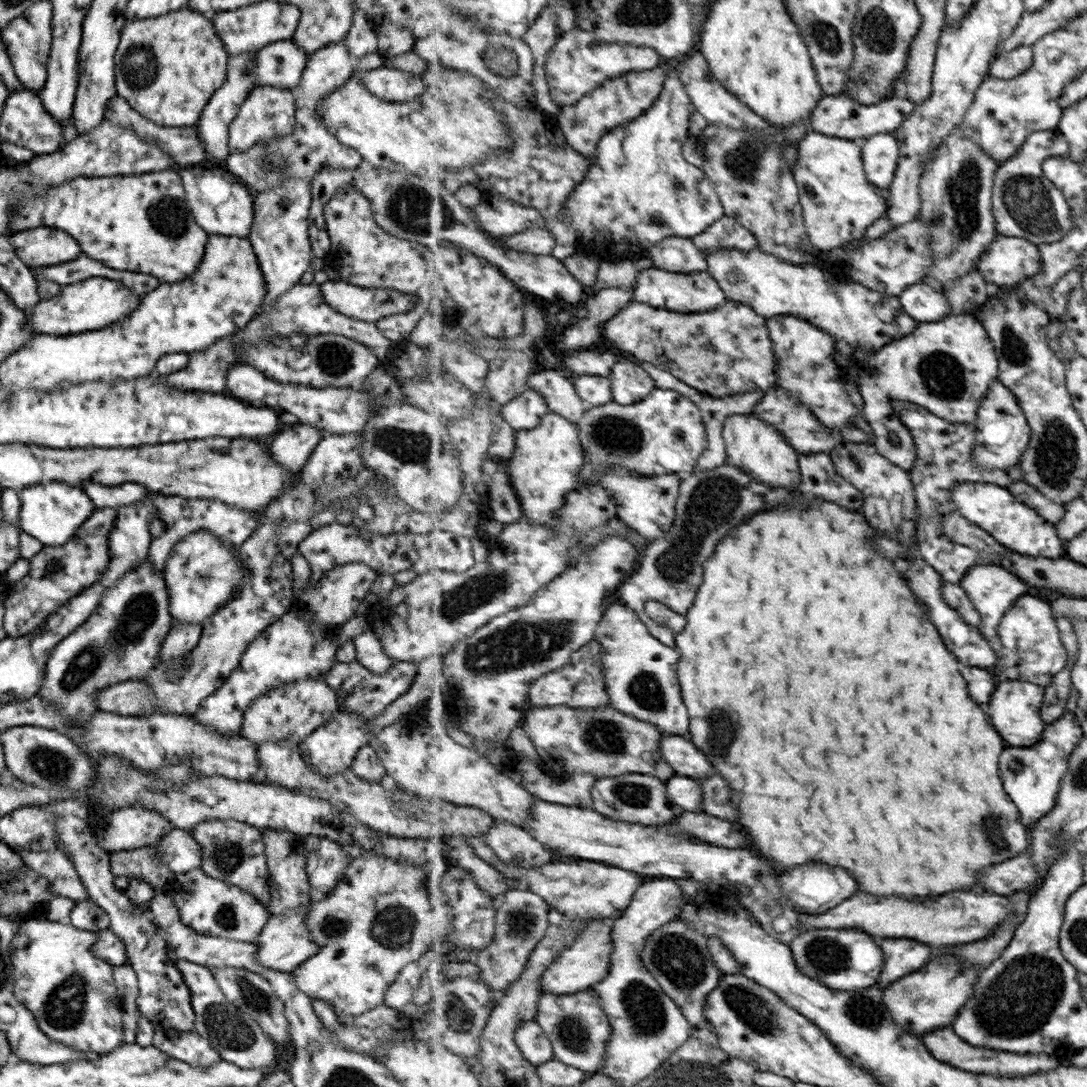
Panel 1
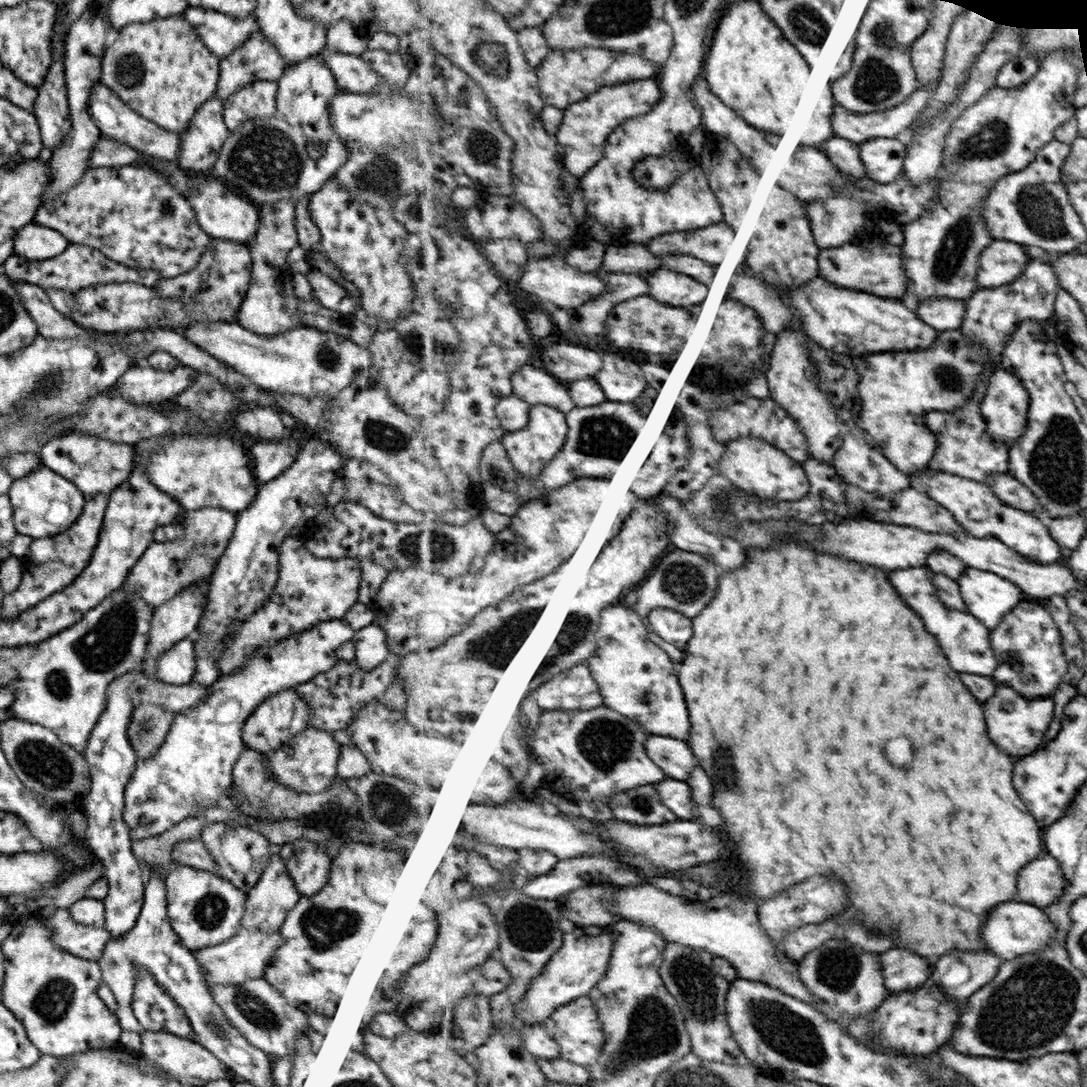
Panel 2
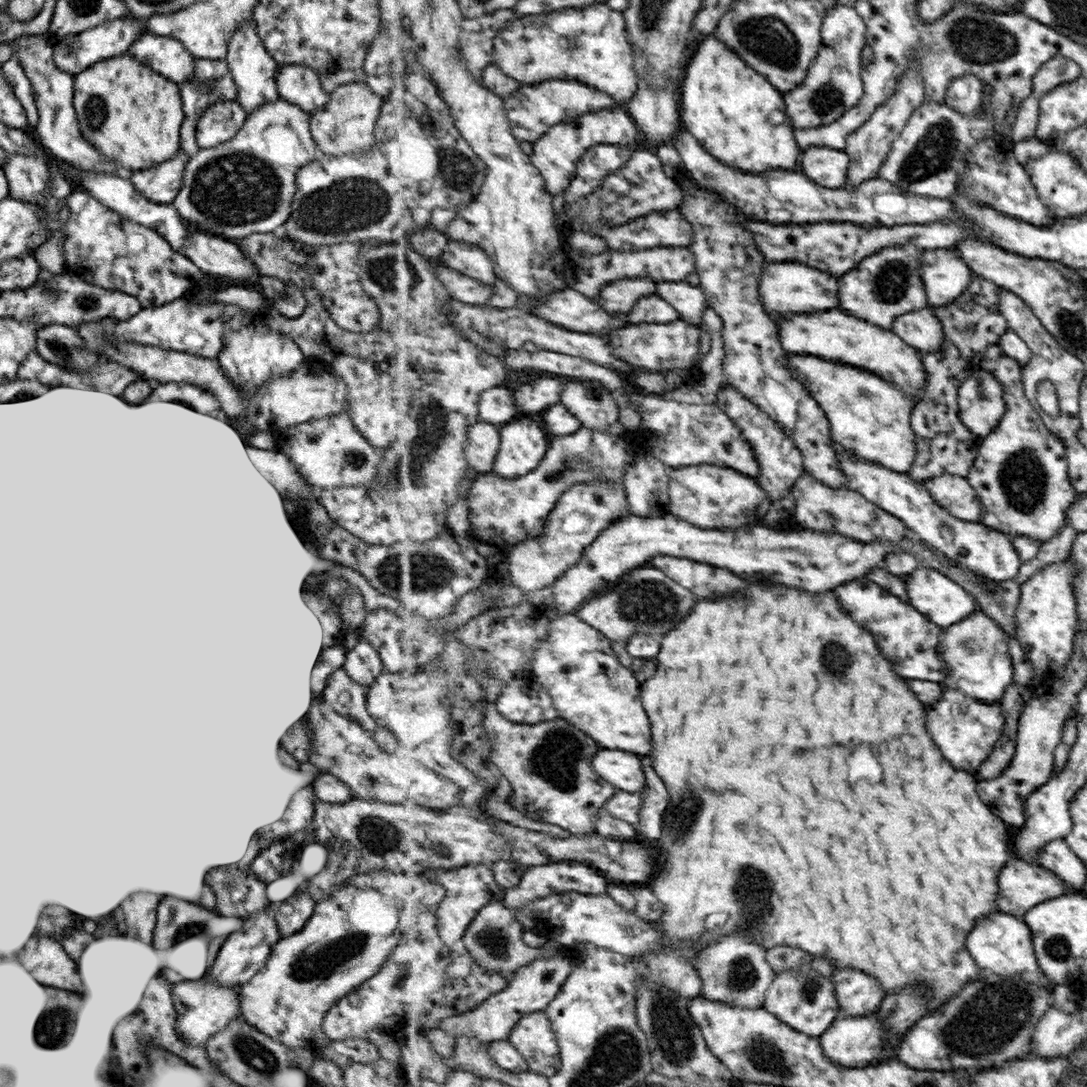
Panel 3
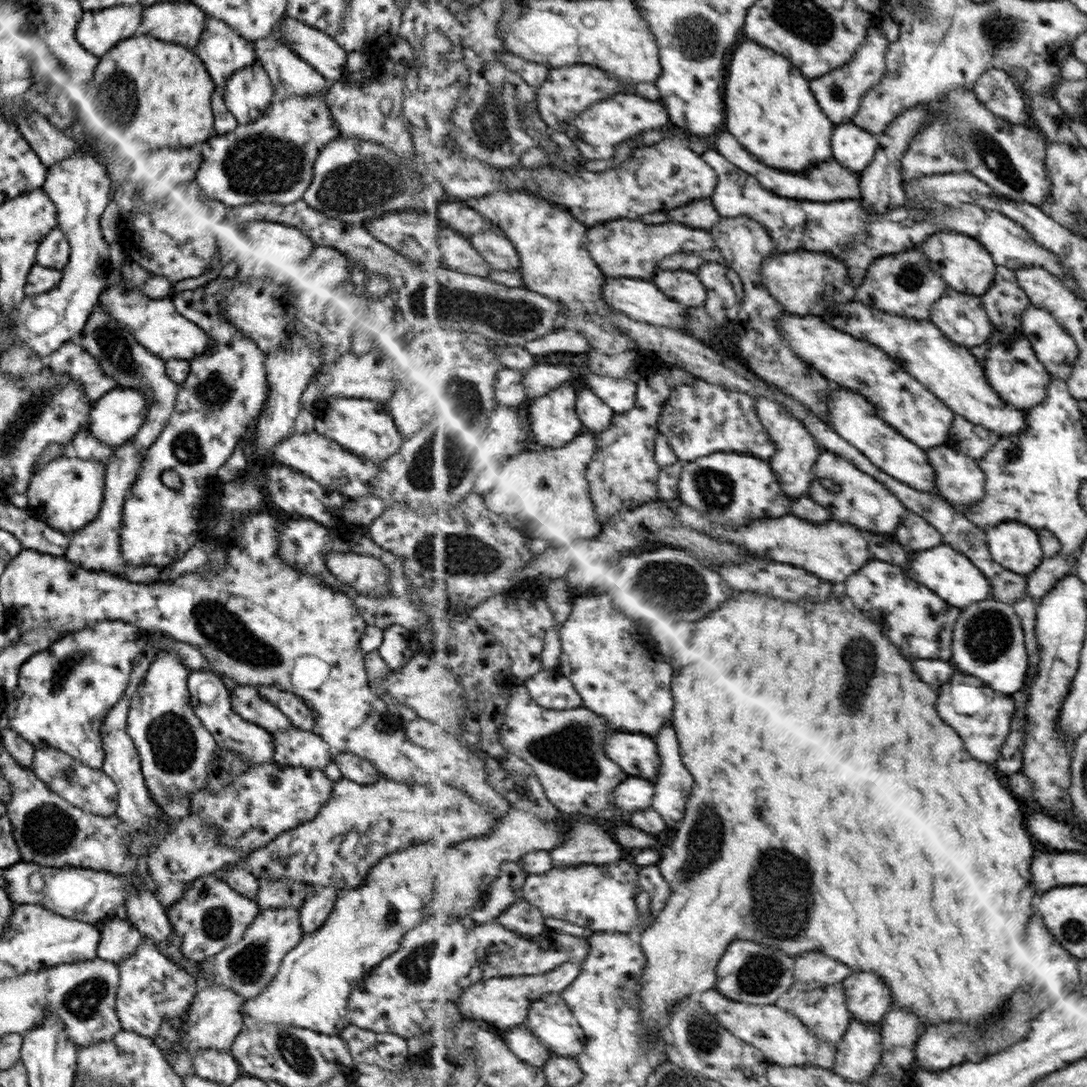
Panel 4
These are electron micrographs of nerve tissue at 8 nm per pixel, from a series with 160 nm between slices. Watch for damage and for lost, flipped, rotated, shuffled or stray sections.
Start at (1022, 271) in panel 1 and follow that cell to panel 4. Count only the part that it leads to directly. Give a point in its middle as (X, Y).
(963, 261)

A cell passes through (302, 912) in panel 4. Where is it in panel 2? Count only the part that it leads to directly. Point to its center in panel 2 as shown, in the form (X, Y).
(309, 867)

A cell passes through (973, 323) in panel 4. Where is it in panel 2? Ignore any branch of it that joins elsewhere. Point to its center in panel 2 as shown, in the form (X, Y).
(944, 314)

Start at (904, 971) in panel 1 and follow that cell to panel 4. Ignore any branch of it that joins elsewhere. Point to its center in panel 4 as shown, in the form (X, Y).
(870, 1000)

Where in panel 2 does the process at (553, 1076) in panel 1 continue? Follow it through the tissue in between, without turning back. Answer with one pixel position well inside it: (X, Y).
(562, 1071)

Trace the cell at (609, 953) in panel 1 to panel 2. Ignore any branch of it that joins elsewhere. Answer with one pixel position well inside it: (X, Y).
(582, 963)

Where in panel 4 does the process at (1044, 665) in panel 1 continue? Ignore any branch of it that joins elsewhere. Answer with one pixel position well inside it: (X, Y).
(990, 639)

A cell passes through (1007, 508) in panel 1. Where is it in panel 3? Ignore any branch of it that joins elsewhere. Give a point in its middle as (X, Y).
(980, 548)

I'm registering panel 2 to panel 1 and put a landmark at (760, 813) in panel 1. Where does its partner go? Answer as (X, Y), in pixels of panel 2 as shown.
(769, 818)

